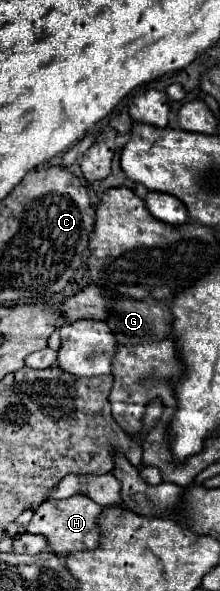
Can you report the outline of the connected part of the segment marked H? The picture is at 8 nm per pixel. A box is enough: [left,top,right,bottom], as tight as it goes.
[26,494,106,554]

